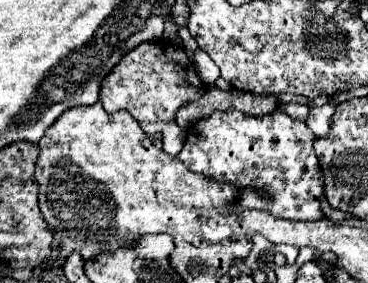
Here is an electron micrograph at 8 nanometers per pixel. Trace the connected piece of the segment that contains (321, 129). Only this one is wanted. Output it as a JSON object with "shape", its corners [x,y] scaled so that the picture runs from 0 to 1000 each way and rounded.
{"shape":[[[883,367],[883,375],[872,375],[872,382],[845,382],[840,417],[834,417],[834,438],[840,438],[840,452],[856,466],[861,488],[894,473],[905,389],[910,389],[910,382],[905,382],[899,367]]]}

